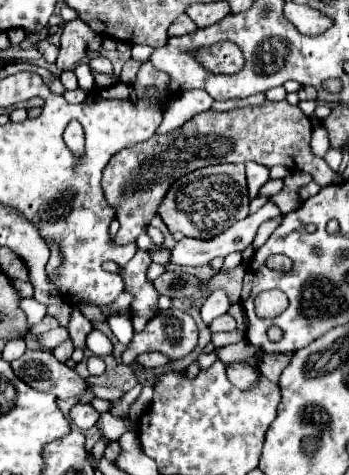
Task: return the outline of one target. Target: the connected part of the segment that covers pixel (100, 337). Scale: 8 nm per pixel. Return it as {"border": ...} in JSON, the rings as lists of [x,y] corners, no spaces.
{"border":[[[94,331],[88,335],[88,349],[98,357],[106,357],[112,355],[112,341],[102,331]]]}

